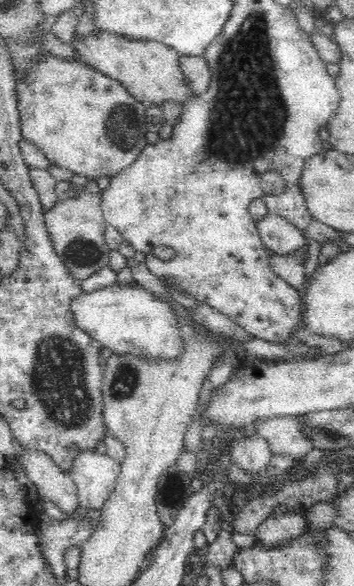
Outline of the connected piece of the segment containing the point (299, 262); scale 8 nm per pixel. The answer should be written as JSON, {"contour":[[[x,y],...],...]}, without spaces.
{"contour":[[[298,250],[290,255],[277,255],[272,253],[270,257],[270,268],[272,272],[294,287],[298,291],[303,291],[305,282],[305,259]]]}

